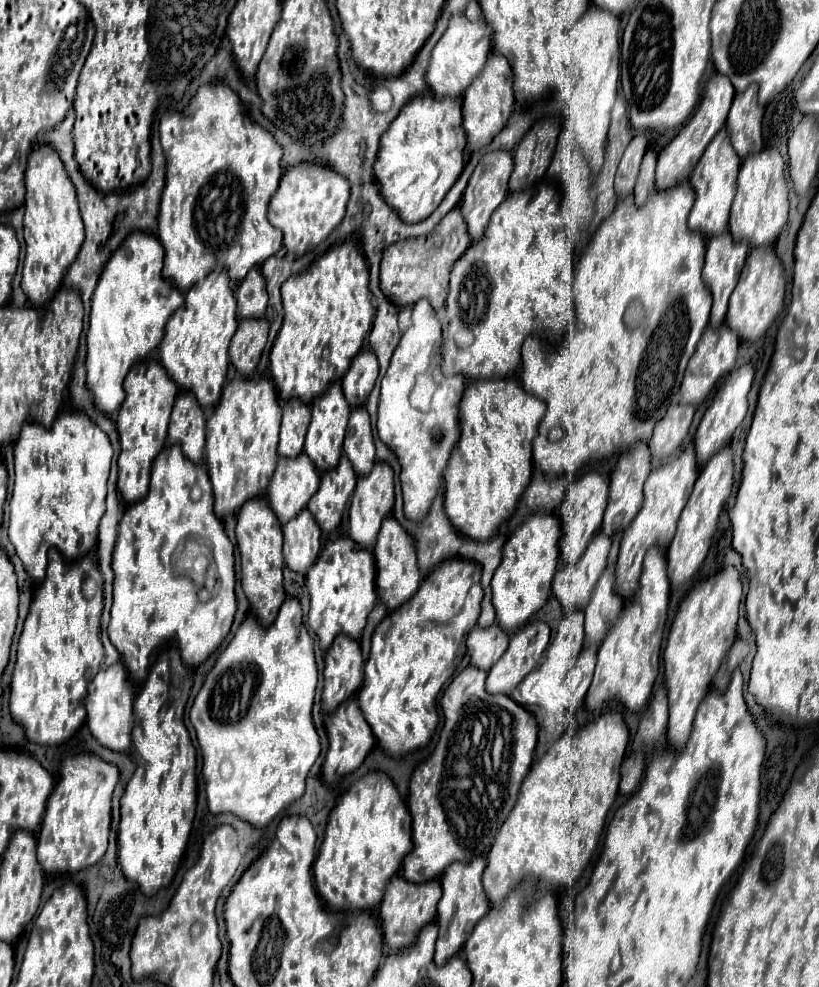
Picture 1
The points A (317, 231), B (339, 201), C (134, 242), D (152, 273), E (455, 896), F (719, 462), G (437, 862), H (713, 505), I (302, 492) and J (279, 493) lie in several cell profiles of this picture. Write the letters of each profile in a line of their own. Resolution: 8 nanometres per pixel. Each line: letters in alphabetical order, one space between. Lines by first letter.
A B
C D
E
F H
G
I J

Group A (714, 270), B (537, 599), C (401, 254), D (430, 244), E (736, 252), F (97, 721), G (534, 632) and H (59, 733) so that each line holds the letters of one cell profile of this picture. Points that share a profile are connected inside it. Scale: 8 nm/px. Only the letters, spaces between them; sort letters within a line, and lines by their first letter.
A E
B
C D
F
G
H

